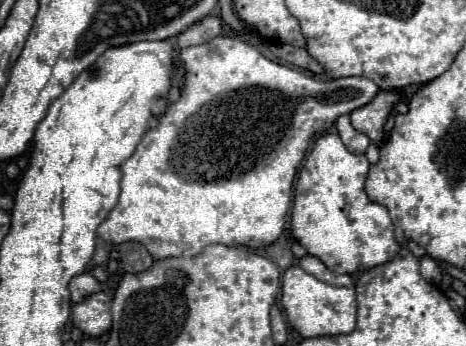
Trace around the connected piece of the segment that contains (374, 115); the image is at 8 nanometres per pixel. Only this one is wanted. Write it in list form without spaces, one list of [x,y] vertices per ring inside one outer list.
[[[379,91],[377,97],[367,103],[365,107],[359,107],[351,113],[351,125],[359,131],[365,133],[371,141],[379,143],[383,139],[383,123],[387,121],[389,109],[397,103],[397,95],[389,91]]]

